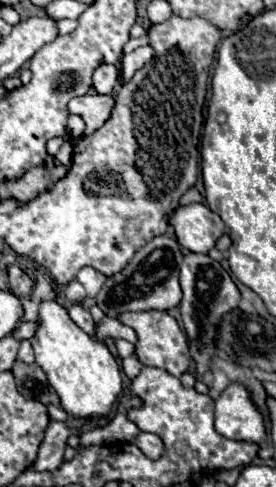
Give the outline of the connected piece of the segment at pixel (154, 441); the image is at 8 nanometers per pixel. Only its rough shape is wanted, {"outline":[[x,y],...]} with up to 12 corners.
{"outline":[[149,432],[135,438],[137,446],[151,460],[165,450],[161,438]]}

